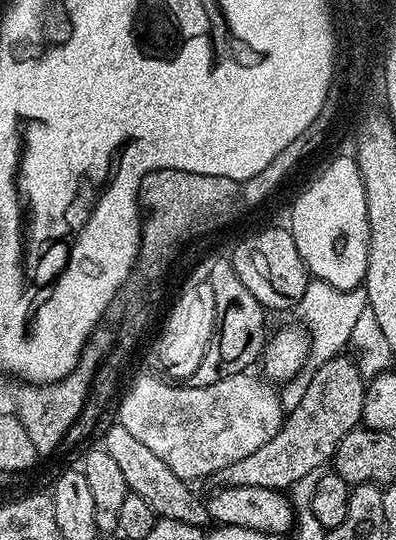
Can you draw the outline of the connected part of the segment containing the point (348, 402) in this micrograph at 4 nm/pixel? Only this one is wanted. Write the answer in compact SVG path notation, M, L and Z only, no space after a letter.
M340 354L325 361L310 373L308 388L301 404L286 413L279 432L265 446L253 450L241 462L233 462L209 477L216 489L233 486L261 486L276 490L291 490L305 474L319 472L323 463L334 457L338 444L353 431L363 416L365 379L350 355Z

